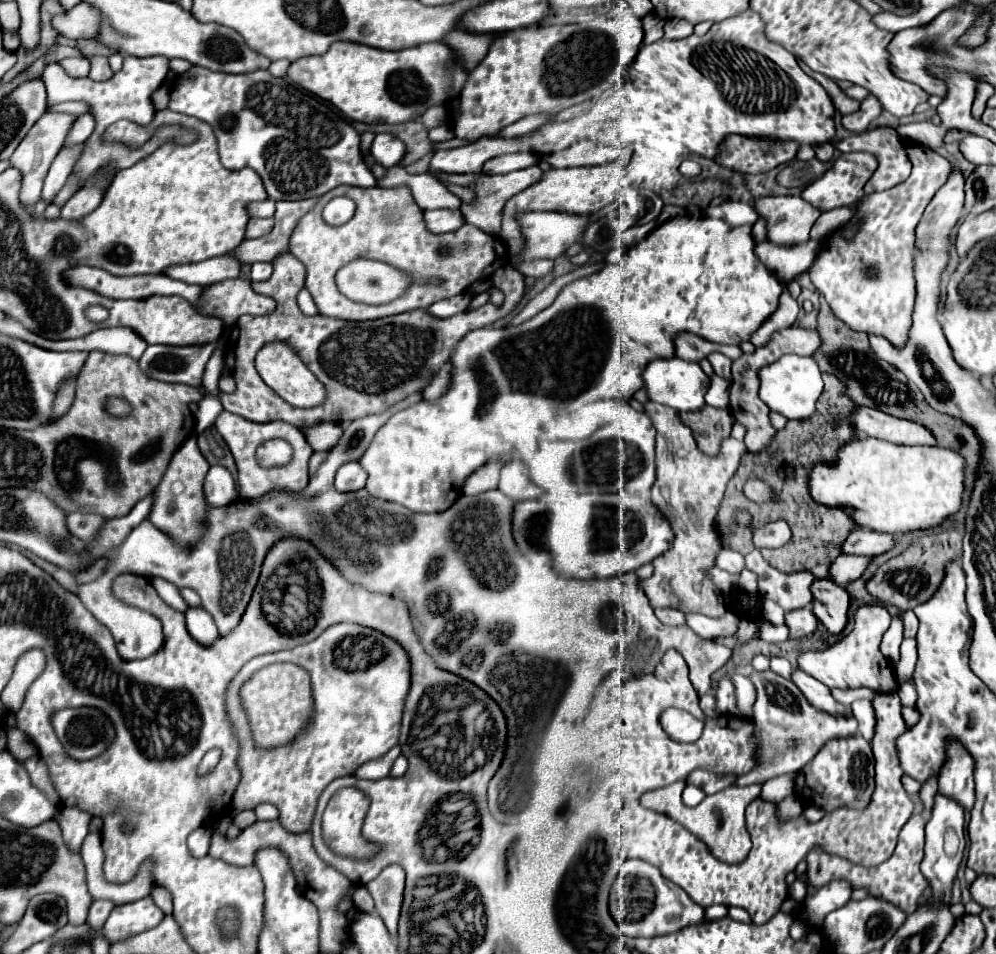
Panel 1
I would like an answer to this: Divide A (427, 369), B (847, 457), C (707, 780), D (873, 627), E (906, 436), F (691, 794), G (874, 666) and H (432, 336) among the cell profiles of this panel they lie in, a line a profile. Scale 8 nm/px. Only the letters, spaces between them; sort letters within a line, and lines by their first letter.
A H
B
C
D G
E
F

